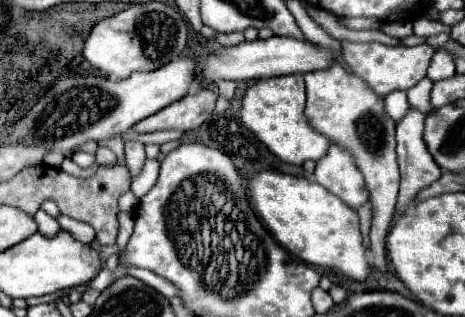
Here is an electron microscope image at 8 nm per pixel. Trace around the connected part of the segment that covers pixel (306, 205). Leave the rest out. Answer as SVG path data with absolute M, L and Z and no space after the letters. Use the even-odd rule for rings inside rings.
M259 172L251 178L251 200L273 238L293 256L307 264L341 272L351 280L367 278L369 262L359 232L359 216L337 196L325 192L321 184L281 172Z

